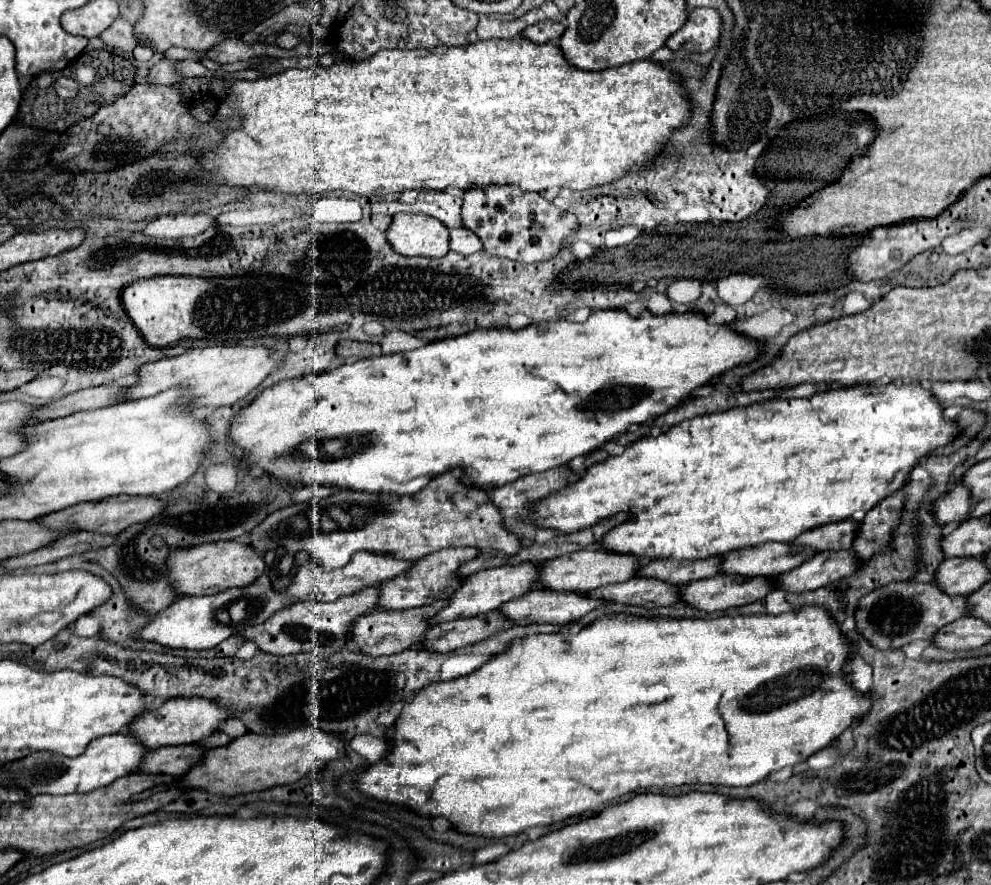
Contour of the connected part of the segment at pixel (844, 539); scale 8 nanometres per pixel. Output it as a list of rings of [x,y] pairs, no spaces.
[[[839,520],[835,524],[823,524],[819,528],[811,528],[797,536],[791,546],[811,548],[815,552],[837,552],[847,550],[853,544],[857,530],[857,522],[853,520]]]

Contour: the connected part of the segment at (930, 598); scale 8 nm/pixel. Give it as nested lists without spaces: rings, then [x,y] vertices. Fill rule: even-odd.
[[[893,582],[859,600],[855,610],[855,628],[871,646],[879,650],[899,650],[915,640],[931,640],[939,628],[963,616],[967,616],[967,600],[963,596],[947,596],[931,582]]]

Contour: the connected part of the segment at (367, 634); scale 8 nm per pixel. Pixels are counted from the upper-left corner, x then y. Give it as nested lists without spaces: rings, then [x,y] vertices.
[[[439,600],[429,606],[407,608],[407,610],[375,610],[371,614],[359,616],[349,628],[349,640],[359,648],[361,654],[367,654],[371,658],[399,654],[399,652],[409,650],[415,644],[419,644],[419,636],[423,636],[421,632],[425,632],[431,626],[429,616],[439,612],[439,608],[443,608],[443,604],[447,604],[447,602]]]

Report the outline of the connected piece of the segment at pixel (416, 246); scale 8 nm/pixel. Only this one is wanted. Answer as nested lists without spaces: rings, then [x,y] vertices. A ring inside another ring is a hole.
[[[395,214],[385,236],[401,256],[443,258],[449,252],[449,230],[433,216]]]

